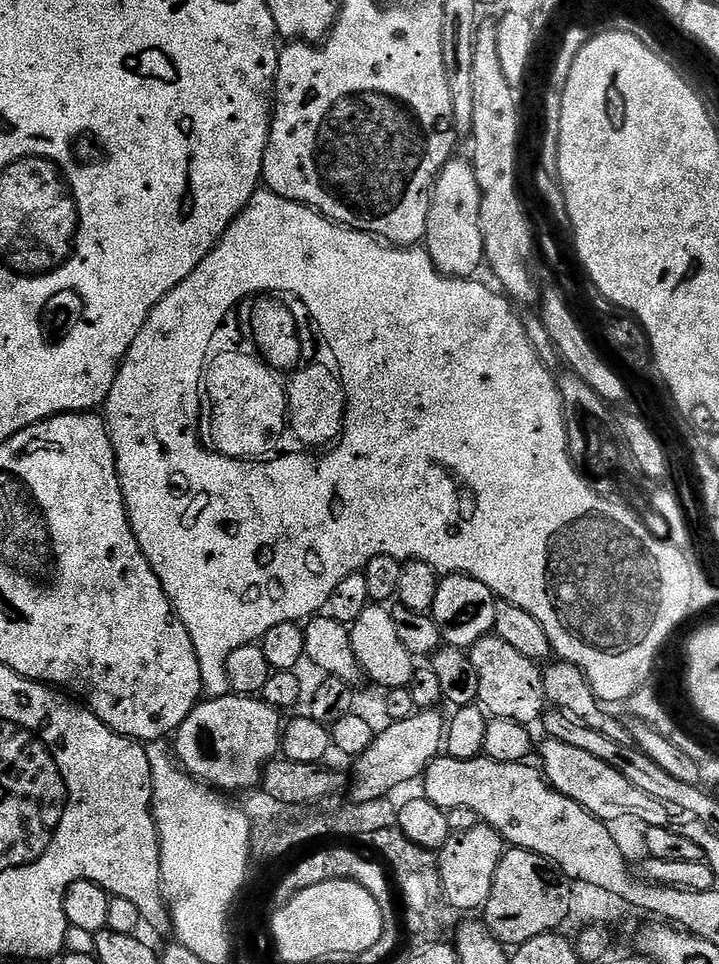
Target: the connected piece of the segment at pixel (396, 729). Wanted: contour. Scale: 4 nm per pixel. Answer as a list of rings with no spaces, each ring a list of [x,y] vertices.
[[[417,710],[413,716],[387,725],[389,728],[377,731],[372,745],[361,756],[355,757],[356,781],[352,784],[351,799],[356,802],[370,802],[382,798],[394,786],[411,780],[419,781],[428,763],[441,755],[446,740],[446,716],[440,710]]]

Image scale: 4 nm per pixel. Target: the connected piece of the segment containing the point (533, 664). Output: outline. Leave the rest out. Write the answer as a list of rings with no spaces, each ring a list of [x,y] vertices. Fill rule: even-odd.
[[[495,634],[481,637],[470,648],[470,655],[474,670],[478,670],[479,703],[489,717],[532,726],[536,719],[537,723],[545,715],[543,671],[537,661],[526,658],[526,654],[518,654],[510,642],[502,642],[502,638]]]

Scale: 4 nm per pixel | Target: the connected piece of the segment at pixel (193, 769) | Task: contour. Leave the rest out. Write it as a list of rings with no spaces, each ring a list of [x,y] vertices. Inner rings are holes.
[[[214,696],[201,699],[174,733],[174,755],[184,771],[225,793],[244,792],[261,783],[264,768],[282,748],[281,713],[256,696]]]

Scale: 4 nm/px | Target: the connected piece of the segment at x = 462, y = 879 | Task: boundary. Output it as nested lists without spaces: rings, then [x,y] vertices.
[[[477,826],[459,834],[449,836],[444,847],[439,849],[440,881],[444,887],[444,899],[453,909],[472,914],[483,909],[486,898],[490,894],[490,886],[494,882],[494,870],[498,870],[498,862],[504,857],[506,841],[494,829]]]

